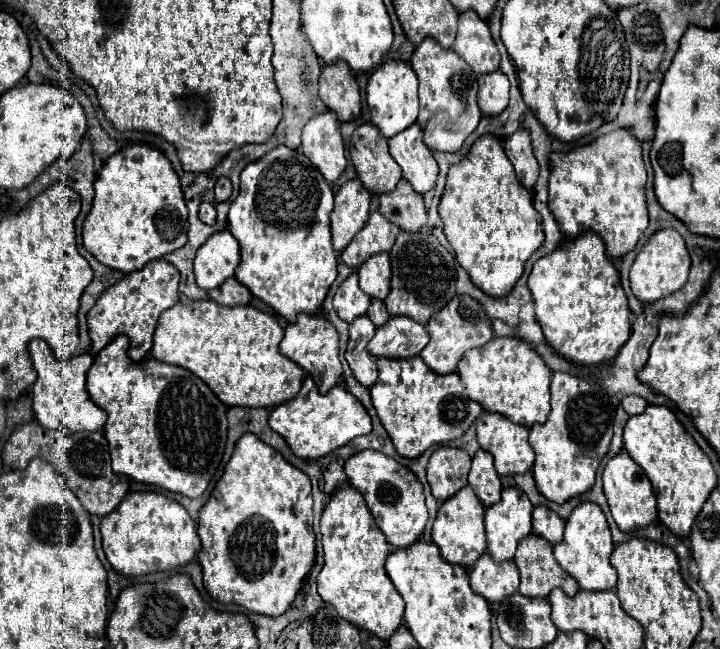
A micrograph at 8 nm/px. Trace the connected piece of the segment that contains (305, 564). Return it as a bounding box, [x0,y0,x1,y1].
[197,434,315,616]

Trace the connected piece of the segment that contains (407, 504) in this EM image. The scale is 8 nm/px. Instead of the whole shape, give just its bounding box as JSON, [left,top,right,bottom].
[345,450,427,548]

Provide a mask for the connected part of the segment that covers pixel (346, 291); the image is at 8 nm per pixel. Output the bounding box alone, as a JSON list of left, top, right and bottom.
[333,272,371,322]

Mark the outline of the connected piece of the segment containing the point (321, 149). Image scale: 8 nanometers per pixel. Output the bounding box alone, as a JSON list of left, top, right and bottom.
[301,112,347,182]

